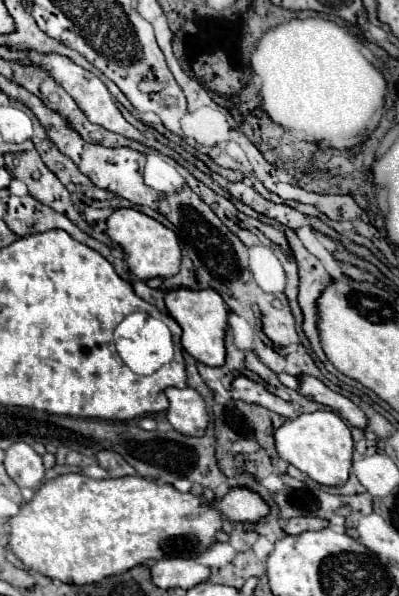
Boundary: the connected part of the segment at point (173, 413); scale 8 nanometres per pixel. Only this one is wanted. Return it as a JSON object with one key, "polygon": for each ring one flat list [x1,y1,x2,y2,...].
{"polygon":[[167,388,165,394,169,398,167,420,173,424,173,428,187,436,203,434,209,414,199,392,193,388]]}

